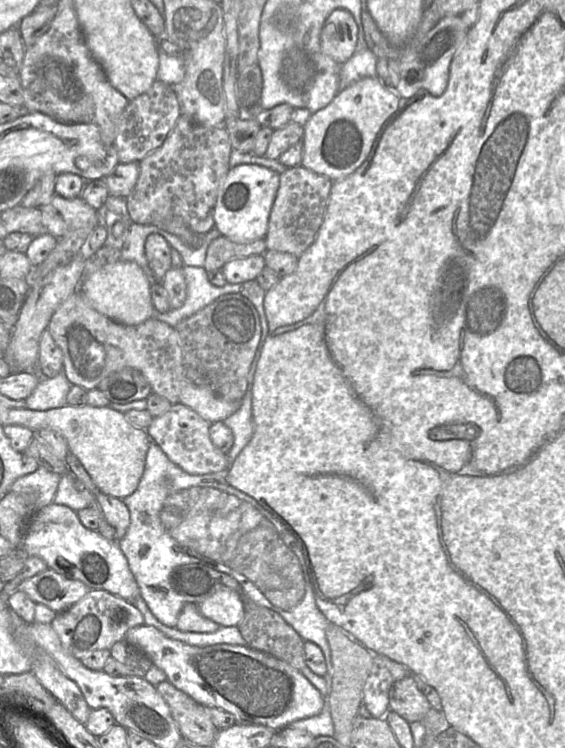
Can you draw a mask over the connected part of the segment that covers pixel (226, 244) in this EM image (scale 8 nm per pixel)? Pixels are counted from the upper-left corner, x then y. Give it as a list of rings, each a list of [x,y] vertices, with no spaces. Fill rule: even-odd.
[[[219,236],[209,241],[203,268],[208,273],[221,270],[231,260],[247,258],[252,255],[263,255],[266,251],[265,239],[257,239],[248,243],[236,243]]]

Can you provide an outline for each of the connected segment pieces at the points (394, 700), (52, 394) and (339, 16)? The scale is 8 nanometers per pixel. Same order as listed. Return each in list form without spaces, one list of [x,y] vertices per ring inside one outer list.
[[[410,676],[394,684],[389,696],[389,709],[411,723],[421,722],[431,705],[418,688],[414,676]]]
[[[63,372],[51,379],[42,378],[34,392],[26,398],[26,407],[32,410],[64,407],[67,405],[67,395],[72,386]]]
[[[344,9],[334,10],[326,19],[320,35],[322,51],[342,65],[356,52],[359,29],[353,15]]]

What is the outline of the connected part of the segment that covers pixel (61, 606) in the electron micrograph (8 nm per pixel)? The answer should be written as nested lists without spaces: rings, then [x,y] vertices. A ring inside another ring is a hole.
[[[45,571],[25,579],[18,588],[35,603],[43,604],[56,613],[63,612],[81,601],[91,589],[57,571]]]

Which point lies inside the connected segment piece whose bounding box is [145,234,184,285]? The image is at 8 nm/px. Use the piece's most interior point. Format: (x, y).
(161, 257)

